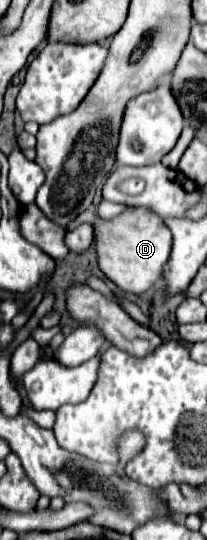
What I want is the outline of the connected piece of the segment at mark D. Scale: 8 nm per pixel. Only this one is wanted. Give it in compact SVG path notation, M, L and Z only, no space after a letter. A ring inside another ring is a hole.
M134 207L110 221L104 221L96 217L92 211L84 211L69 223L67 229L74 230L84 221L92 223L94 227L100 269L124 293L142 295L148 289L152 289L158 281L164 279L164 265L168 263L170 251L172 251L172 235L170 235L170 229L164 225L164 221L156 213L144 207Z

